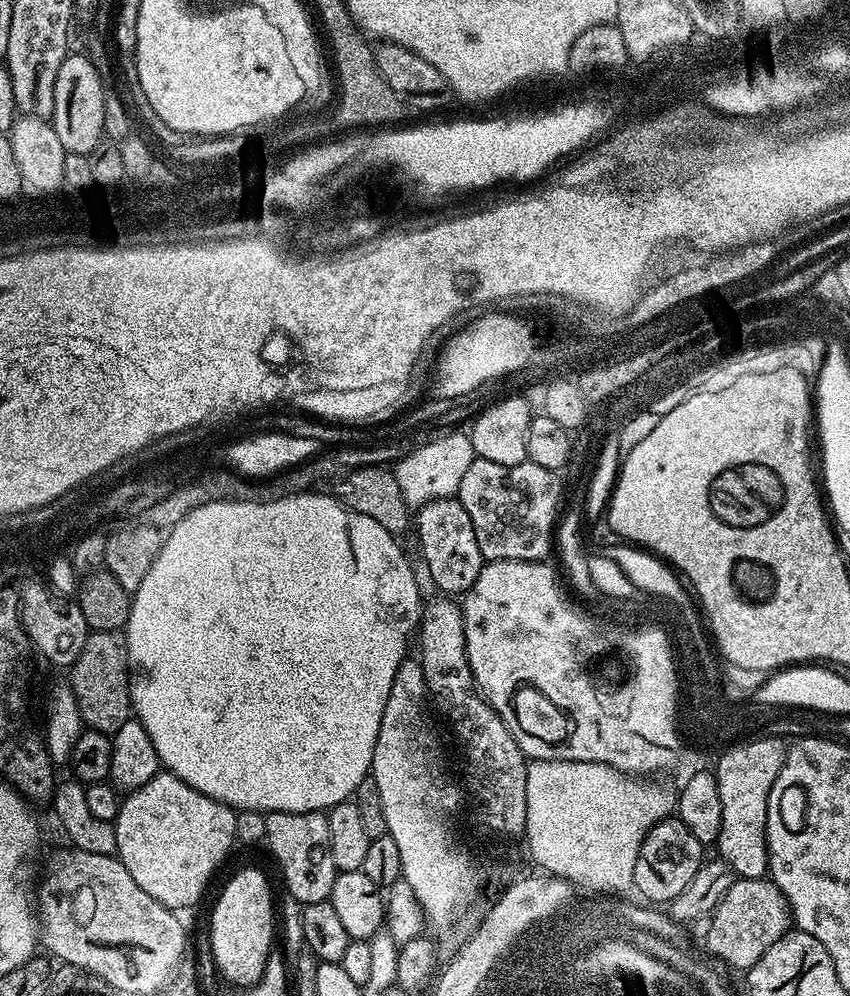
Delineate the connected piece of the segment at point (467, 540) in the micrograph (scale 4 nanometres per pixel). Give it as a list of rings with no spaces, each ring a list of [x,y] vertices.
[[[447,496],[431,500],[418,509],[414,518],[414,533],[420,539],[420,552],[428,567],[428,576],[444,594],[463,594],[478,578],[486,563],[482,550],[478,550],[478,534],[474,534],[474,522],[466,514],[459,498]]]

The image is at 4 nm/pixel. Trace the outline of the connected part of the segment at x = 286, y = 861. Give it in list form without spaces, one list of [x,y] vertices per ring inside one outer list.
[[[269,812],[264,840],[297,905],[322,902],[331,897],[337,871],[334,854],[330,854],[330,822],[324,812]]]

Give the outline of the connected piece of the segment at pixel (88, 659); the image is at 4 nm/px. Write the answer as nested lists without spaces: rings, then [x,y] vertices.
[[[123,631],[92,632],[70,672],[70,687],[78,702],[81,721],[91,731],[117,732],[133,715],[128,685],[128,638]]]

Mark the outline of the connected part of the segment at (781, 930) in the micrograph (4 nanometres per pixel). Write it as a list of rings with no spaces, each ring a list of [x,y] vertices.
[[[733,879],[730,890],[710,913],[708,924],[708,948],[712,956],[724,961],[729,969],[747,970],[756,965],[758,958],[778,942],[790,930],[788,899],[778,890],[771,879]]]

